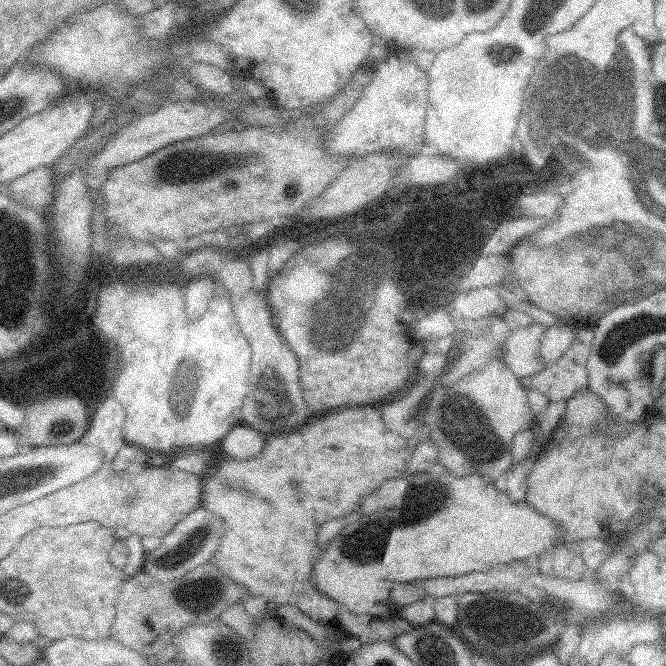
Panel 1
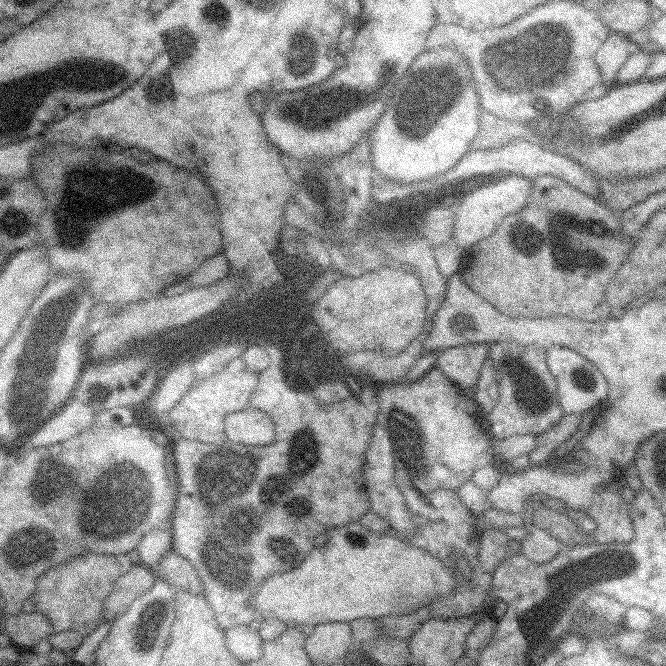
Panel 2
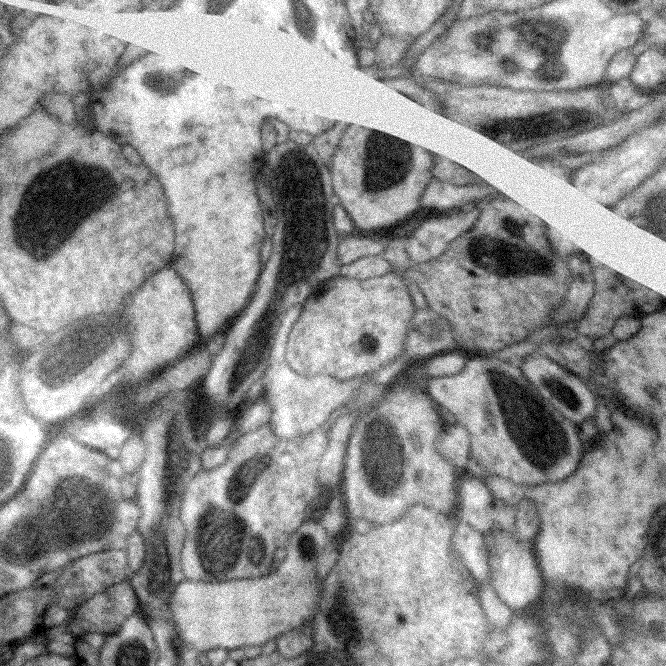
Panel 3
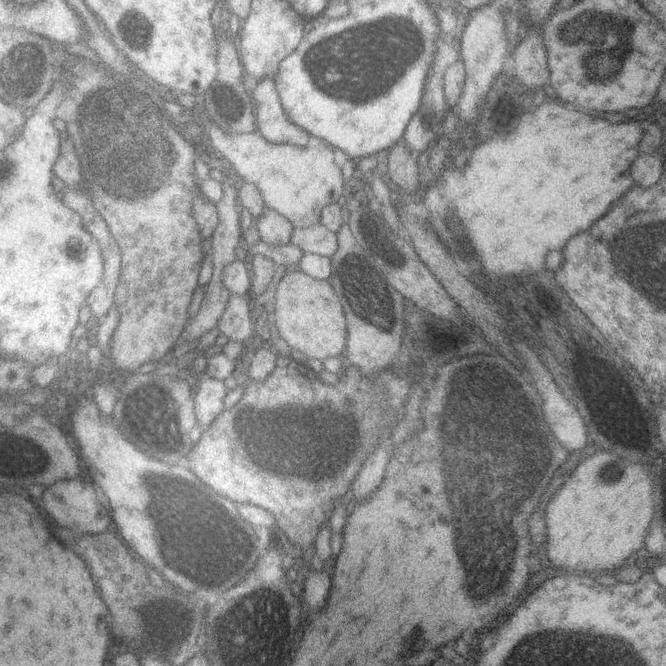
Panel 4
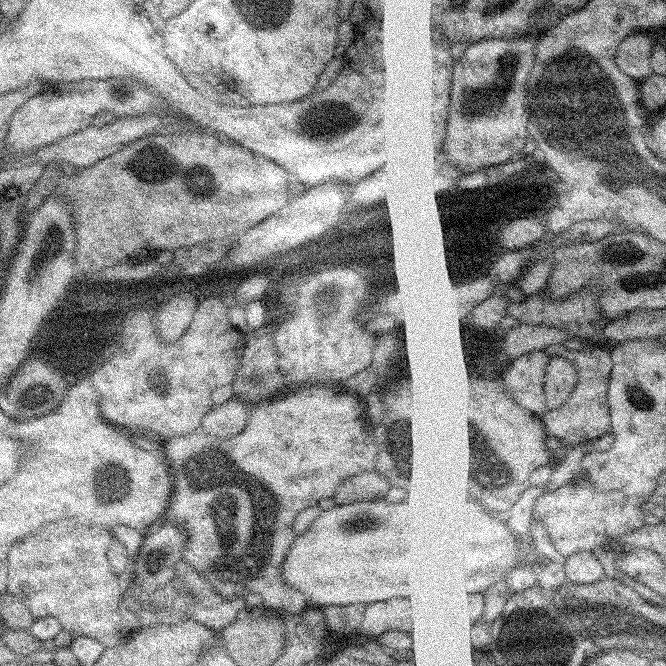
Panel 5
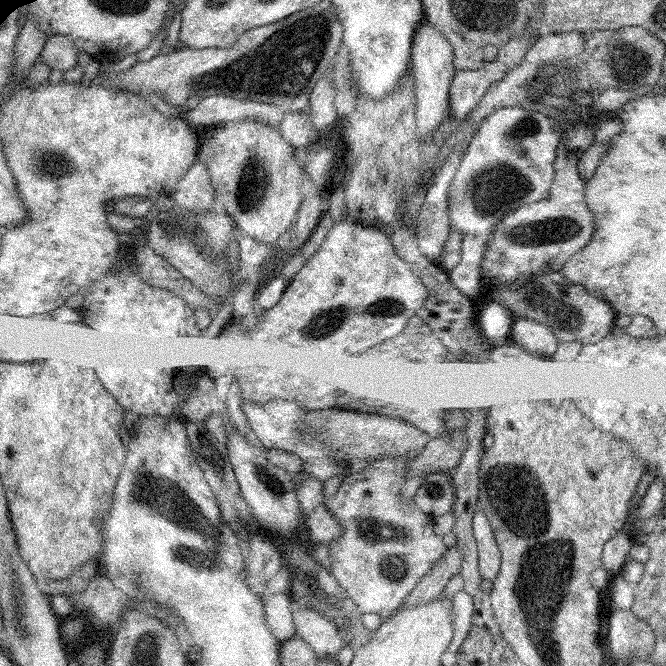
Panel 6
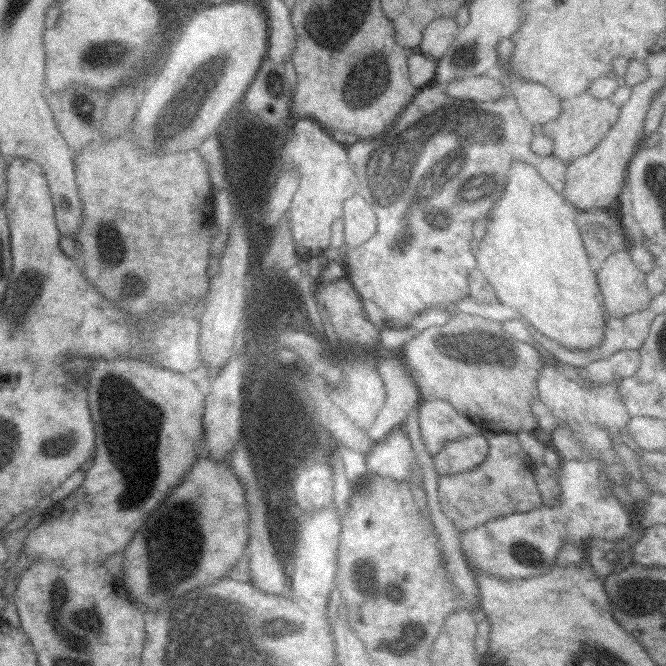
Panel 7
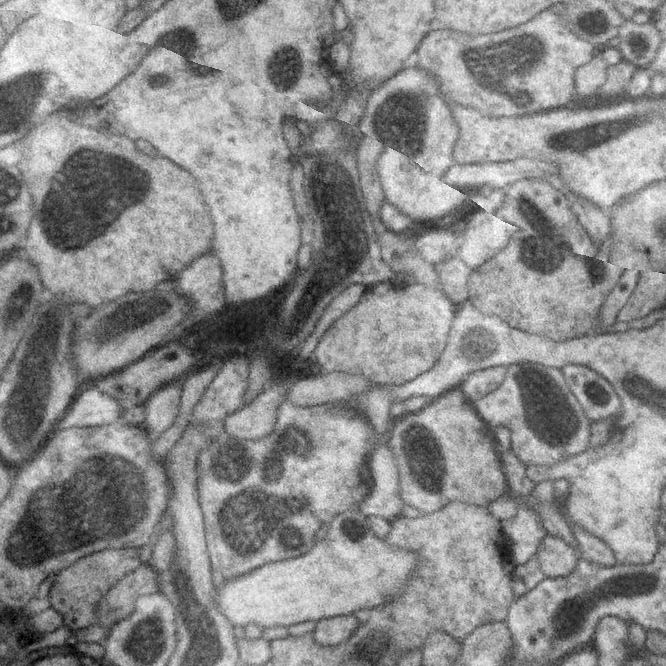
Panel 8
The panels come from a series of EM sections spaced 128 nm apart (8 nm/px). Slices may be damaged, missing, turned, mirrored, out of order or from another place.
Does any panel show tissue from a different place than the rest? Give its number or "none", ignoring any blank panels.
4

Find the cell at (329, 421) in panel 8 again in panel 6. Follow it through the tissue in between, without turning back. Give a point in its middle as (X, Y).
(390, 548)

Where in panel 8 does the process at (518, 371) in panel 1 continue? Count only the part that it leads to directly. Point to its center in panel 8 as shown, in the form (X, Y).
(477, 385)

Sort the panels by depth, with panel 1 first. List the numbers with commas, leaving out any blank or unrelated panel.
1, 5, 7, 2, 8, 3, 6

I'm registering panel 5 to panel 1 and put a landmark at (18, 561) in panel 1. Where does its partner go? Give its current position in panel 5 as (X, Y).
(25, 553)

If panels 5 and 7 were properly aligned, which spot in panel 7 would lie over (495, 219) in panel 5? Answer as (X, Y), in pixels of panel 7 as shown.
(293, 494)

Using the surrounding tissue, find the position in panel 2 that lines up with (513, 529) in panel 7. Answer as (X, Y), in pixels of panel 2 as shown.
(566, 383)

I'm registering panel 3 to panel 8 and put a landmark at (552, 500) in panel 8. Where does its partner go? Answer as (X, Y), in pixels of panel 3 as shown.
(527, 519)

